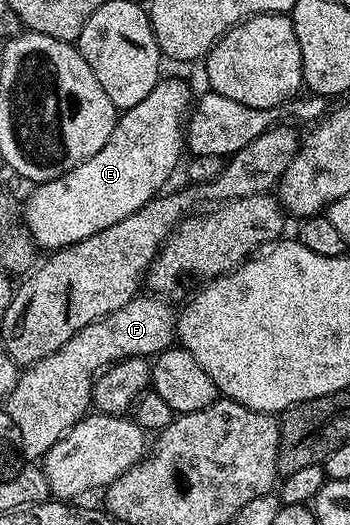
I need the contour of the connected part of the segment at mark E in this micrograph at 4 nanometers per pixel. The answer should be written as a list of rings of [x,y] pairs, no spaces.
[[[168,76],[152,86],[152,94],[148,94],[144,102],[136,102],[136,106],[125,109],[119,115],[108,142],[104,142],[92,158],[80,162],[80,166],[68,170],[60,178],[52,178],[33,189],[35,192],[26,200],[25,231],[39,249],[67,248],[84,238],[92,238],[92,234],[100,234],[100,230],[108,230],[108,226],[116,226],[116,222],[139,212],[149,200],[159,195],[165,189],[162,187],[169,182],[170,175],[177,168],[179,171],[182,148],[184,152],[184,125],[192,111],[192,96],[190,100],[190,88],[184,81]]]

